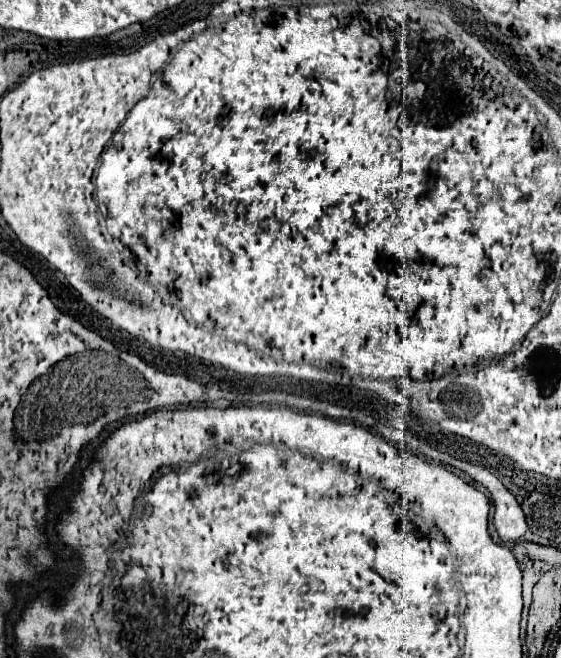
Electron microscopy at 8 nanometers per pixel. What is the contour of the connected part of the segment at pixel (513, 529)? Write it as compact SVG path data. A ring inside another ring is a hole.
M441 453L439 461L443 465L451 465L451 467L467 473L469 477L473 477L477 483L481 483L491 493L493 505L495 505L493 525L495 525L495 531L499 533L501 543L513 543L525 535L527 523L525 523L525 515L523 515L519 503L515 501L515 497L503 487L503 483L493 473L489 473L485 467L453 459L447 453Z

